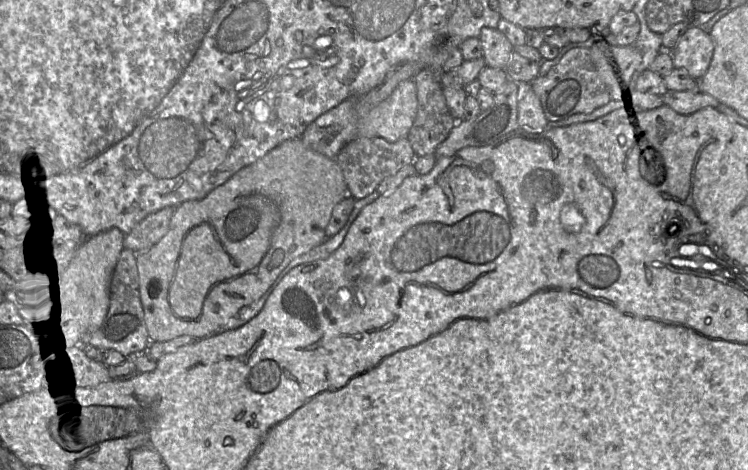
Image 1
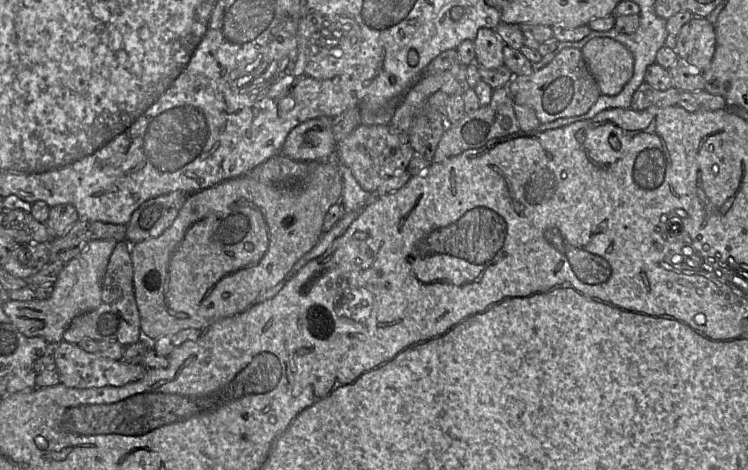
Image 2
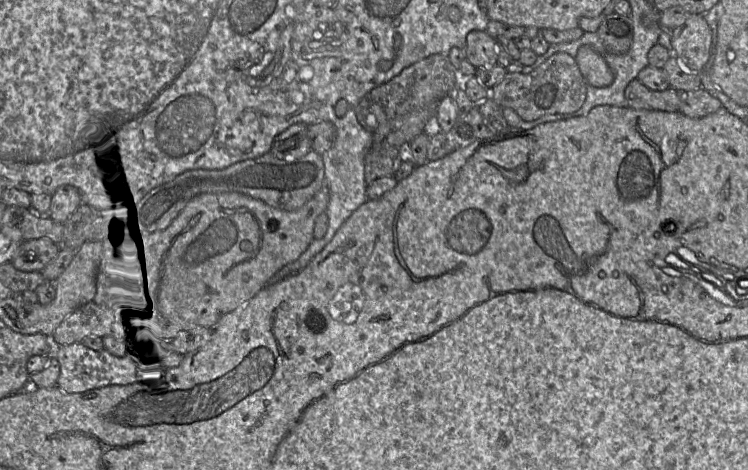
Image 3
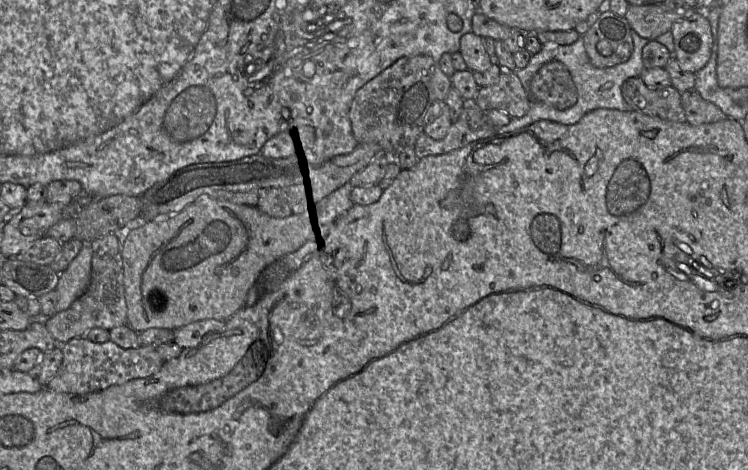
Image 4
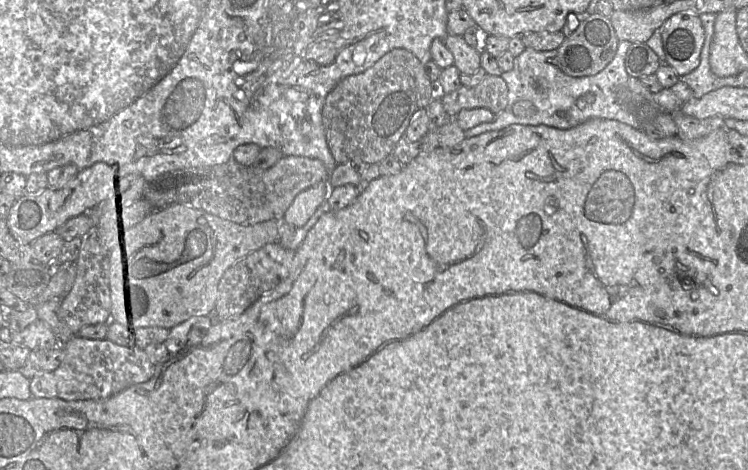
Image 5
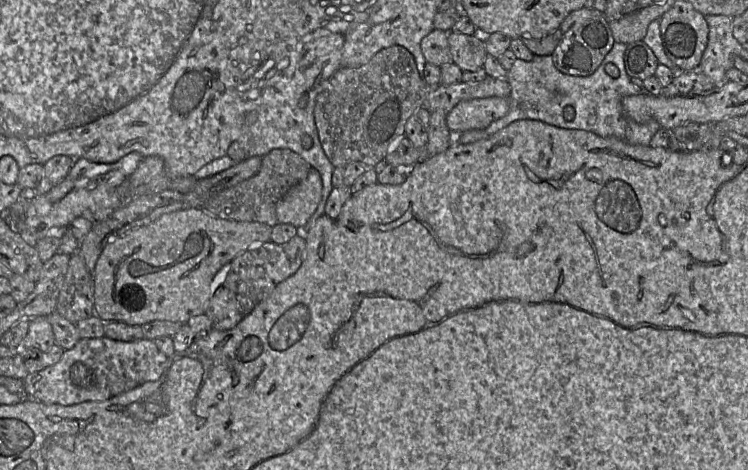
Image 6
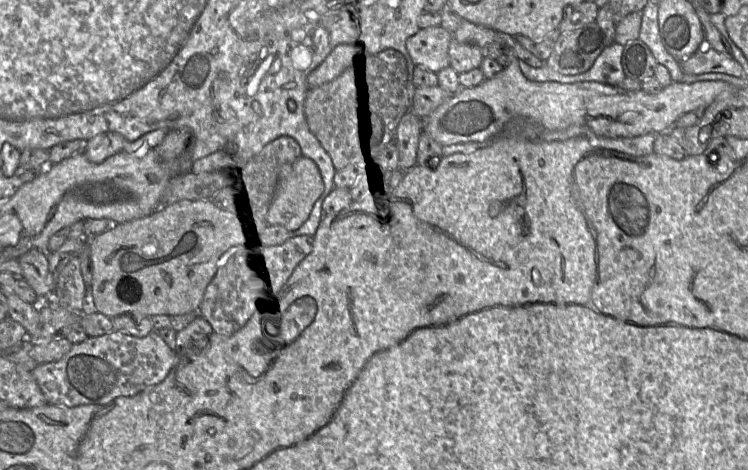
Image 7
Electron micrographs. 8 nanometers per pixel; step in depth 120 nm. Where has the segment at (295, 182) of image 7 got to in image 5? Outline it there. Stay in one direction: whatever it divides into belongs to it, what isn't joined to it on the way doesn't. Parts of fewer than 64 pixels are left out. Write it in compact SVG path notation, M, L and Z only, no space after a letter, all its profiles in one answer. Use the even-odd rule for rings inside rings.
M329 178L302 191L284 215L286 224L303 227L330 197L334 187Z

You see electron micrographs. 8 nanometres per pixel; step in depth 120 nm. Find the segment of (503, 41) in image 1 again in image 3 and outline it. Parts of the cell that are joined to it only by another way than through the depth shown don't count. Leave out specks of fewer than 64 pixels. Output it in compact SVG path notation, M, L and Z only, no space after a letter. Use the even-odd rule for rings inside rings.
M486 31L469 32L464 49L466 59L476 69L490 69L497 64L497 41Z

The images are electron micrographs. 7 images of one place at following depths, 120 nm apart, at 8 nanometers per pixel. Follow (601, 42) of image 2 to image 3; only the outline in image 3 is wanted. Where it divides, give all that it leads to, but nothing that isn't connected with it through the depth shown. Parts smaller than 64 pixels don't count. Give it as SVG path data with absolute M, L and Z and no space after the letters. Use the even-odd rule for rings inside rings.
M590 46L581 47L575 59L588 85L607 87L612 84L613 72L604 56L593 48Z

